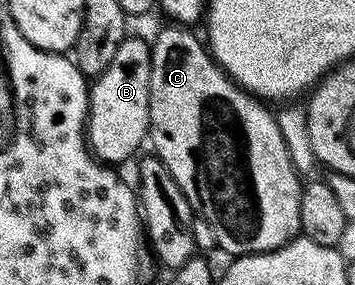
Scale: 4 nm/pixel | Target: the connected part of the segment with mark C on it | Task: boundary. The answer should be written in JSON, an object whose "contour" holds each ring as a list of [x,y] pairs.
{"contour":[[[167,24],[156,34],[156,39],[151,39],[152,47],[152,67],[150,68],[150,124],[148,125],[148,138],[150,146],[154,149],[155,157],[160,159],[161,164],[174,176],[174,184],[182,188],[186,200],[192,205],[193,211],[200,214],[208,221],[208,226],[212,229],[212,234],[216,237],[216,242],[228,253],[228,256],[239,256],[242,254],[265,254],[271,250],[278,250],[285,246],[293,238],[300,234],[300,205],[302,204],[301,175],[297,173],[294,164],[291,162],[290,152],[287,151],[286,142],[283,140],[280,126],[277,122],[277,115],[272,115],[267,110],[261,99],[255,94],[248,93],[241,88],[224,69],[221,68],[212,57],[207,45],[200,42],[191,34],[189,27],[184,24]]]}

